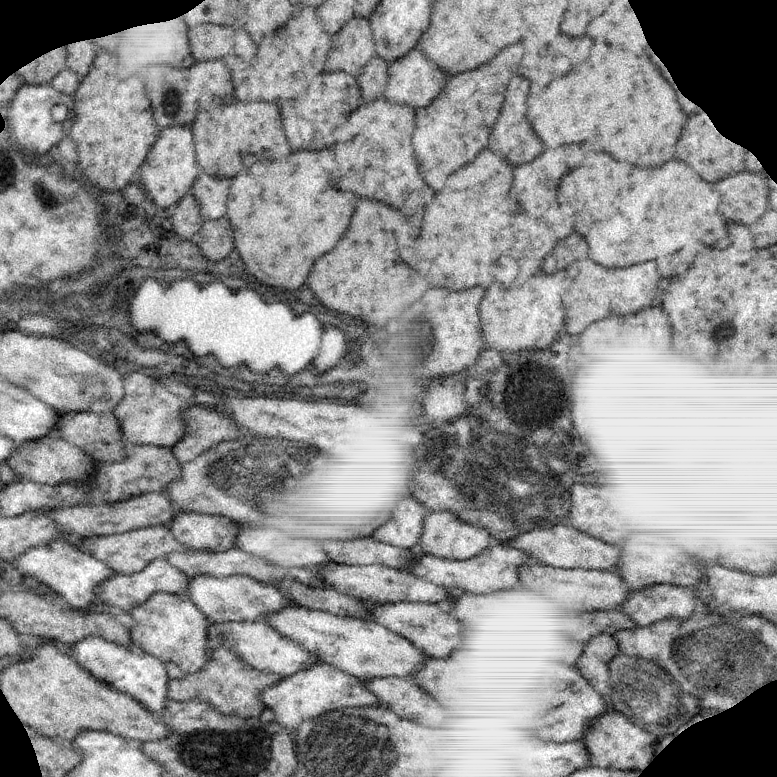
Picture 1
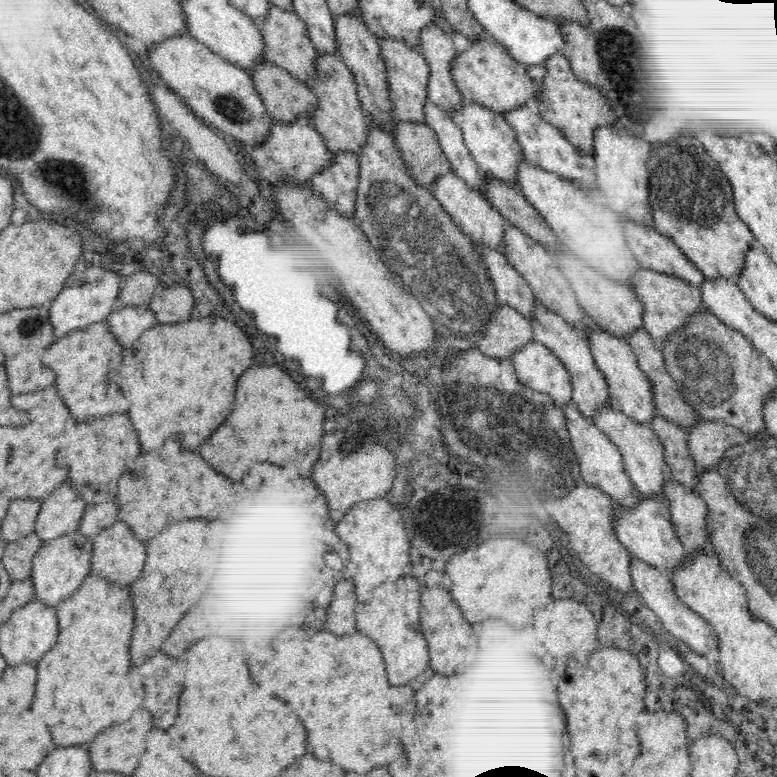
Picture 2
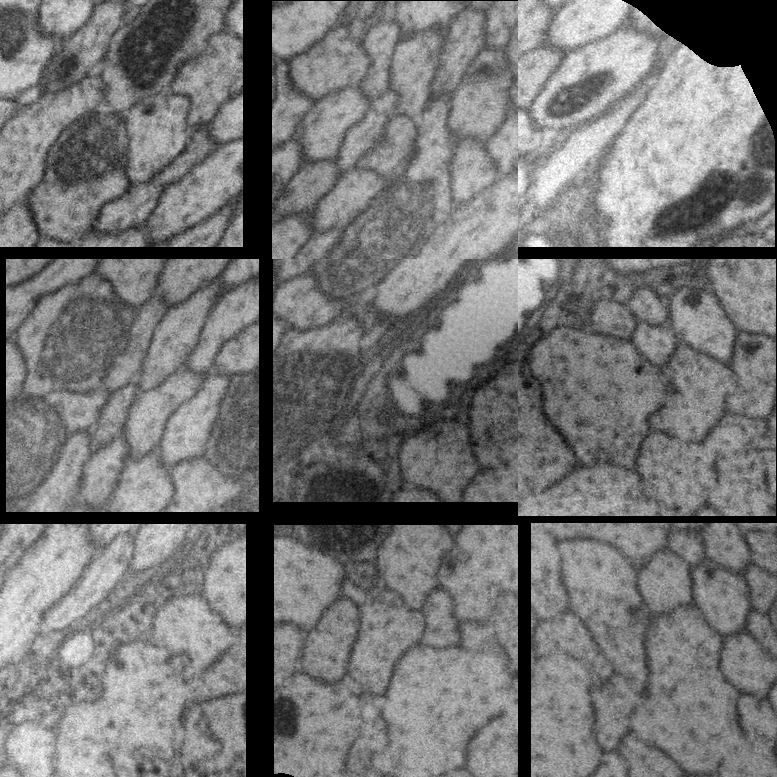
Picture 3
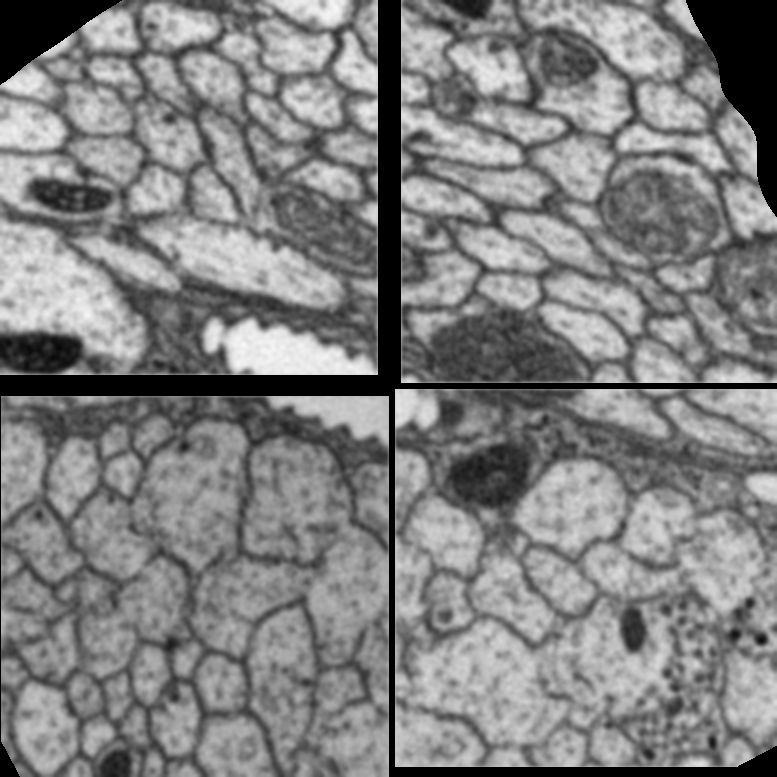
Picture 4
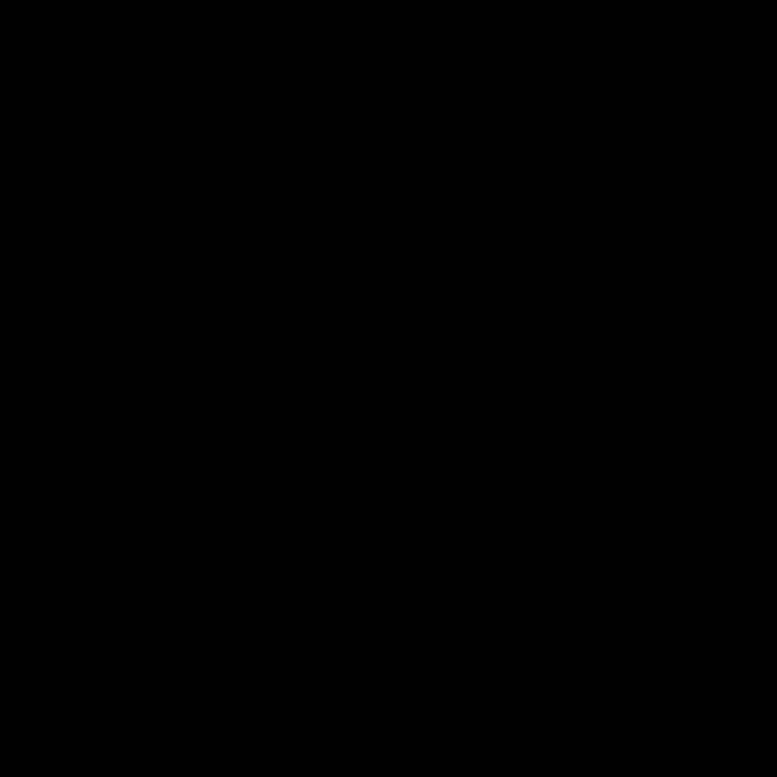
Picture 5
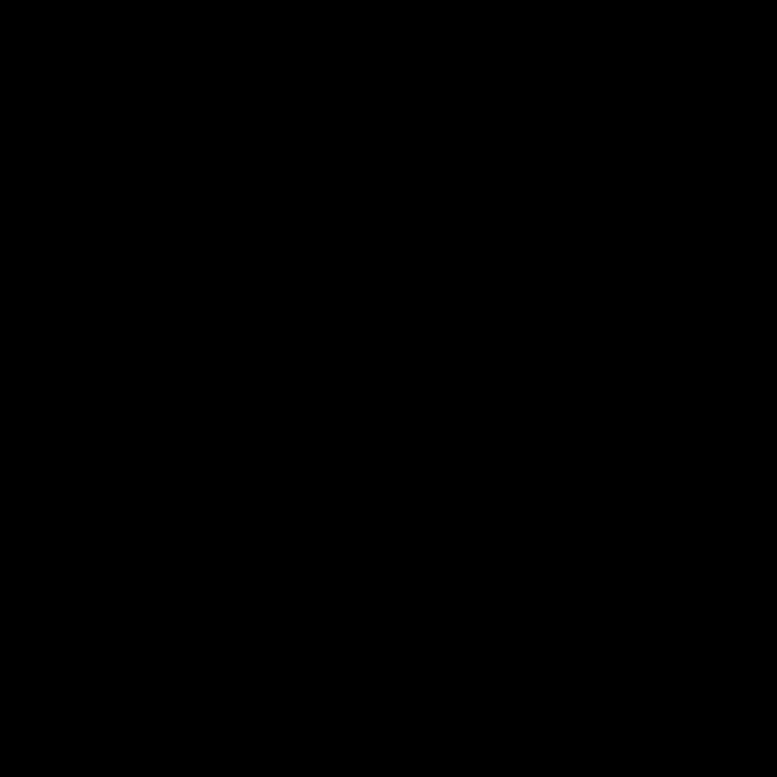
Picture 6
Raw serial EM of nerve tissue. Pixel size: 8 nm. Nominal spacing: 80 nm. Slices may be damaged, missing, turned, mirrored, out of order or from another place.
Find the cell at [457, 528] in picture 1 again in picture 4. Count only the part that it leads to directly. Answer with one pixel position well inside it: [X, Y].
[514, 292]

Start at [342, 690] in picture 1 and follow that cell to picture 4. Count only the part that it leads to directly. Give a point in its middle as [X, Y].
[494, 65]

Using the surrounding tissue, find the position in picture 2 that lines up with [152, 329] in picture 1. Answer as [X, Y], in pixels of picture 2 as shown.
[228, 204]

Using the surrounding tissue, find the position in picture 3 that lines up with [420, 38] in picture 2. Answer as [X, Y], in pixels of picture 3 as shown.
[391, 38]

